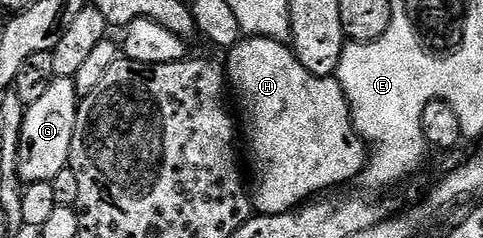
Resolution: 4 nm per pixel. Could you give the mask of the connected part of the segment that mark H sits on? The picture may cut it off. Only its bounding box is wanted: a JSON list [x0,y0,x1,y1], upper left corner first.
[227,37,367,215]

